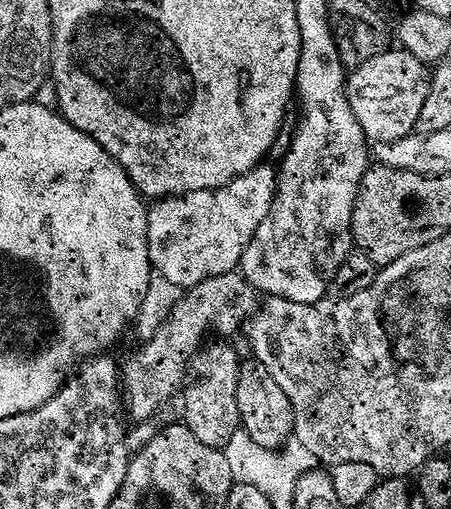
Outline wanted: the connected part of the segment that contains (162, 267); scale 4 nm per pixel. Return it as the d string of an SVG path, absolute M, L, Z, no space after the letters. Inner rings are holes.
M260 163L220 188L156 200L152 204L155 206L146 210L147 254L152 270L169 284L182 287L196 285L210 277L234 274L253 231L268 213L276 176L270 164Z

